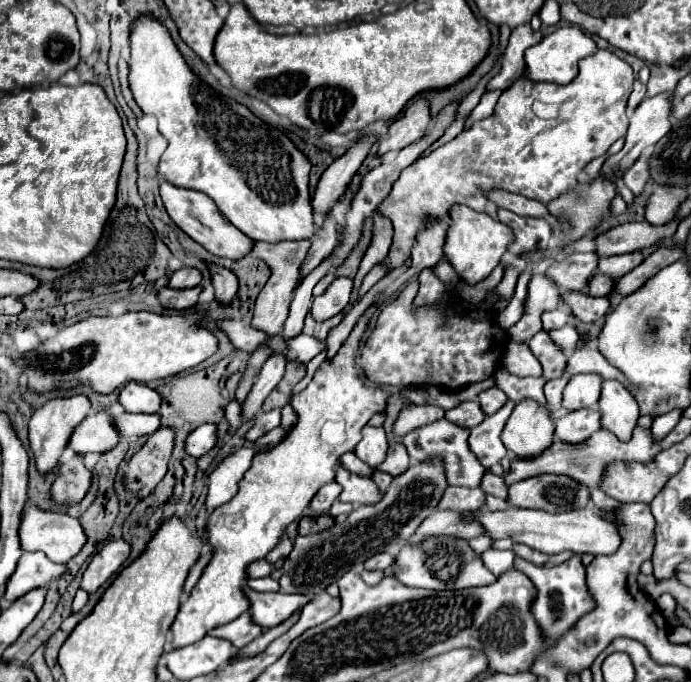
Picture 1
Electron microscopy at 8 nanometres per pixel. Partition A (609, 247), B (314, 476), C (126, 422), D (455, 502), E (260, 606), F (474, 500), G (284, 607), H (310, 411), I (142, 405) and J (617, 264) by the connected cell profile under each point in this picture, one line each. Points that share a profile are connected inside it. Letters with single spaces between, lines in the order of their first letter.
A
B H
C
D F
E G
I
J

